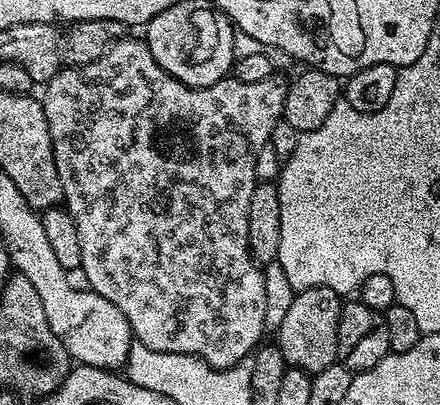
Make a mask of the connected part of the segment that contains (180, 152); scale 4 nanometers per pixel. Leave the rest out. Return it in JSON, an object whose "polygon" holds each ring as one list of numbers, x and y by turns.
{"polygon":[[126,35,121,40,114,41,106,53,100,55,94,62,90,62,87,65,63,67,59,69,58,74,52,80,45,82,44,89,46,89,46,94,41,94,40,100,44,107,44,115,48,119,48,135,52,135,52,151,56,159,56,171,60,175,60,183,64,187,64,208,70,212,72,219,76,219,76,231,80,231,81,276,86,276,85,284,93,289,95,293,100,294,104,299,108,299,108,303,116,303,116,307,120,307,120,311,124,311,124,315,130,320,130,331,133,340,137,344,144,347,152,347,152,351,160,351,161,353,187,353,193,357,198,357,201,361,206,361,213,369,227,369,247,360,263,340,262,332,267,332,268,329,266,323,266,275,263,266,255,261,253,254,250,253,248,207,252,200,253,189,258,181,256,175,257,152,270,143,272,131,282,121,287,82,285,80,281,81,280,77,275,75,268,79,260,79,260,83,244,83,243,81,227,79,218,81,215,85,197,89,191,85,180,83,180,79,168,75,168,71,164,71,164,67,160,67,160,63,156,63,156,59,152,55,152,51,147,47,145,40,138,38,137,41,131,35]]}

